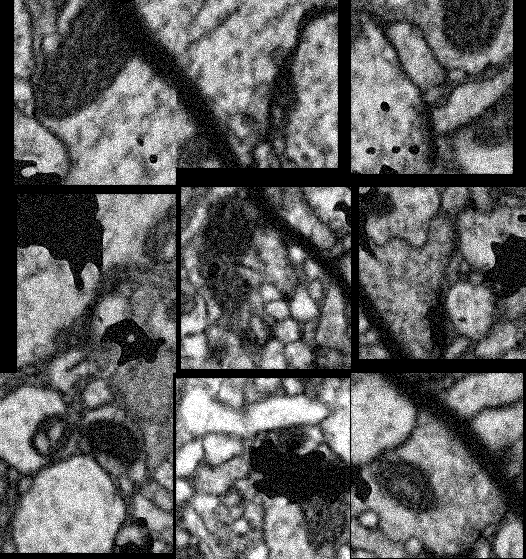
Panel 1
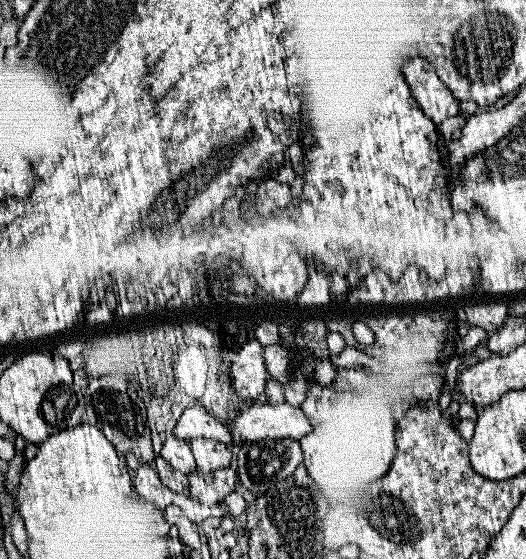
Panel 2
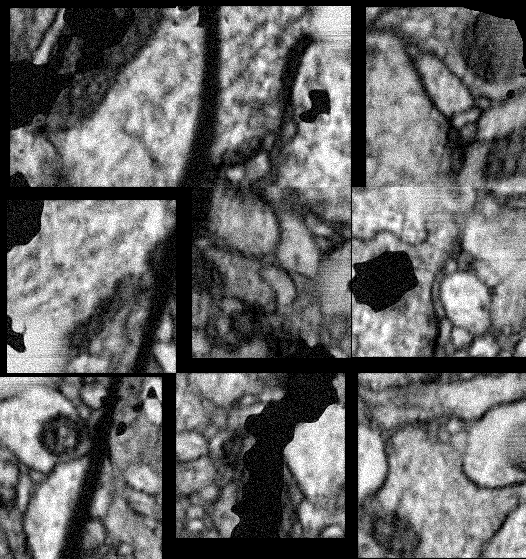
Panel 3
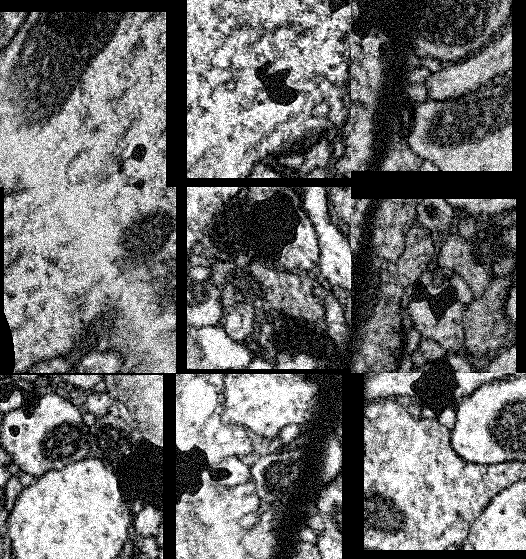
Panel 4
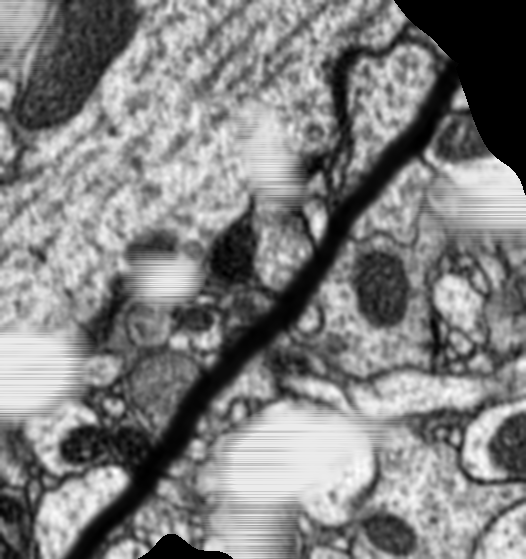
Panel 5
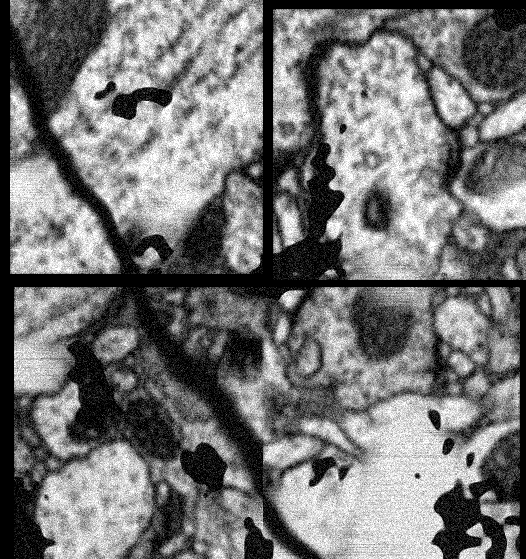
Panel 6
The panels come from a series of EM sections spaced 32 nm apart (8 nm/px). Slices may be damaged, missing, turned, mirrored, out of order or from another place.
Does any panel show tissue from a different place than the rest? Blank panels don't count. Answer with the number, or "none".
none

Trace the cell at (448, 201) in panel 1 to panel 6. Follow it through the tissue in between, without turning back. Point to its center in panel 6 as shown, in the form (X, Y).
(472, 236)

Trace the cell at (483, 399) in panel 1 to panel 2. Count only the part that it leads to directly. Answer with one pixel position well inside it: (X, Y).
(525, 367)

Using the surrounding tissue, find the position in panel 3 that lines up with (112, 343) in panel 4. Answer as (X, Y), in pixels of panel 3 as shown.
(105, 345)

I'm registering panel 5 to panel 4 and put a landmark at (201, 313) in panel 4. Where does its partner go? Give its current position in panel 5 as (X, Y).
(203, 340)

